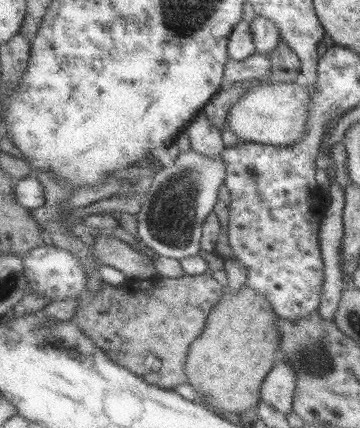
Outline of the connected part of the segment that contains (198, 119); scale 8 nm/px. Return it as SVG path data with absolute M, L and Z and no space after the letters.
M197 113L184 128L190 140L190 148L208 157L219 157L225 148L221 142L221 129L212 125L206 116Z

